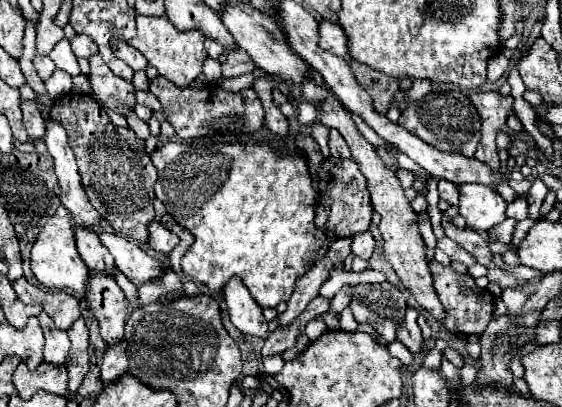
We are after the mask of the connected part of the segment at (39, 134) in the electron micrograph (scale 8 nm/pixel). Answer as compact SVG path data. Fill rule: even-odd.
M22 101L20 103L24 113L24 127L28 131L30 139L42 139L46 135L46 123L36 107L36 101Z

